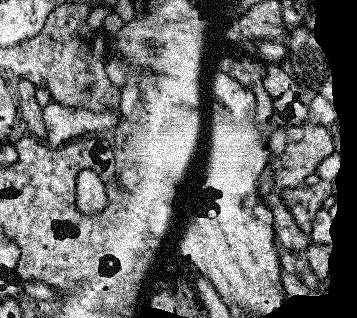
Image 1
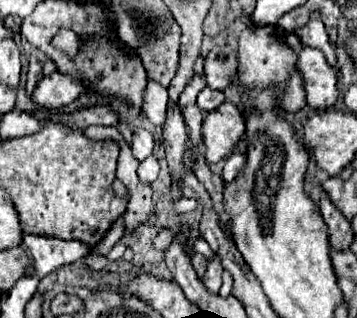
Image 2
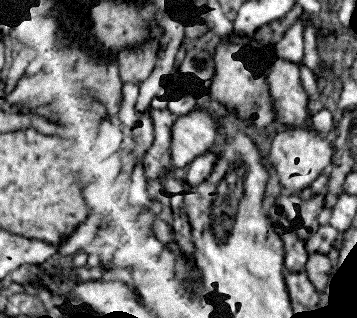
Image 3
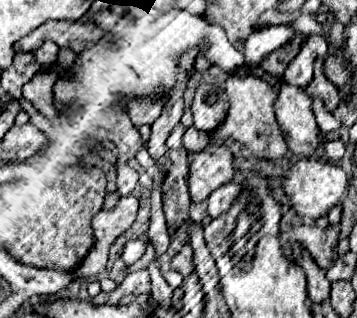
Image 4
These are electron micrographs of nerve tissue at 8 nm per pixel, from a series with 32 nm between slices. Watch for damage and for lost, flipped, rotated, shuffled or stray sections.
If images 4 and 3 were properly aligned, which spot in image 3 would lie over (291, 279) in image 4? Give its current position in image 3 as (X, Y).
(269, 249)

